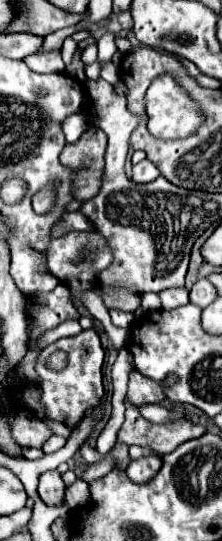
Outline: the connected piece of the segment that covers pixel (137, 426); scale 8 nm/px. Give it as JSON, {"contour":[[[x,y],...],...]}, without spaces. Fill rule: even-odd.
{"contour":[[[126,403],[126,419],[120,427],[118,443],[148,447],[160,455],[166,455],[172,449],[176,449],[180,443],[184,443],[188,439],[196,439],[204,433],[206,433],[204,427],[194,425],[186,419],[168,421],[168,423],[160,423],[160,425],[150,423],[140,415],[138,407]]]}

